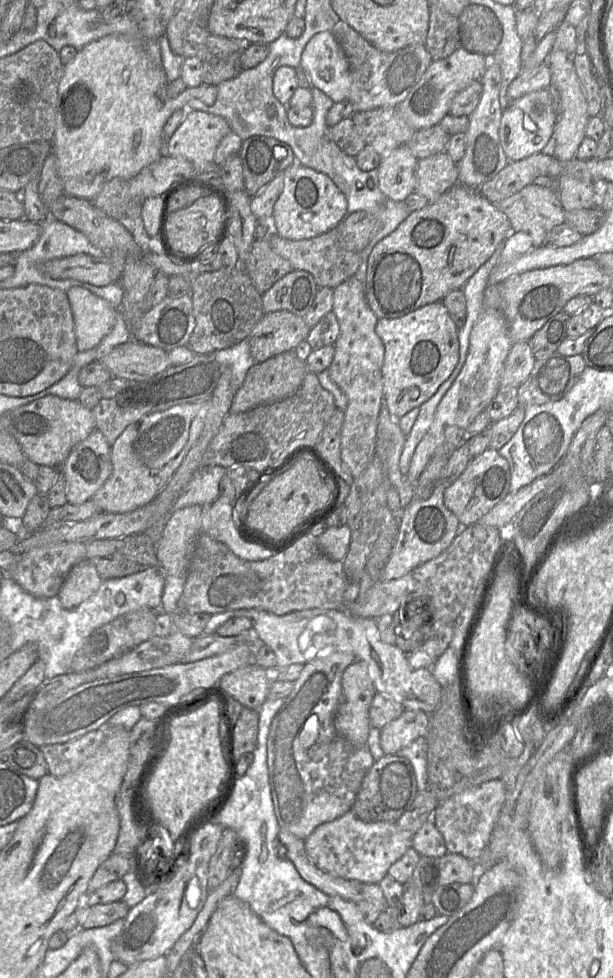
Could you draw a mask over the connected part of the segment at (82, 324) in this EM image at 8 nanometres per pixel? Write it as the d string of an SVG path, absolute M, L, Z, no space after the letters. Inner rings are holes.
M74 286L66 294L73 314L78 352L91 350L113 328L117 309L83 287Z

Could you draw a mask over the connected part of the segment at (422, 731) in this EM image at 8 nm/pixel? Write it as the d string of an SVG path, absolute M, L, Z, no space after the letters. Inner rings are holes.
M408 710L381 728L380 745L384 754L395 755L419 737L425 737L429 714L421 710Z

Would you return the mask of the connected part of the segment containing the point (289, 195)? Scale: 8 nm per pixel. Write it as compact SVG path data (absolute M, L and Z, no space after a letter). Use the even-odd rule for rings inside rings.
M295 163L284 171L285 182L272 214L272 231L282 238L304 240L335 228L348 215L343 192L326 174Z

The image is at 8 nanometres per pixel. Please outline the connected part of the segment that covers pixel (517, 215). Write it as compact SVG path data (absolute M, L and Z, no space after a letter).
M532 183L495 205L509 218L512 232L527 233L531 237L534 247L543 246L547 234L555 226L565 223L565 211L554 187Z

